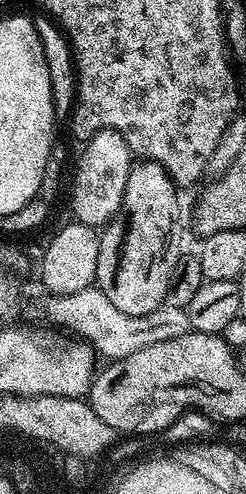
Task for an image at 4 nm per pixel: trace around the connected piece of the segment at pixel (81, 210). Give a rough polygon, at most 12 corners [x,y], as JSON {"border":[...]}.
{"border":[[110,128],[84,141],[72,219],[97,230],[121,212],[131,153]]}

